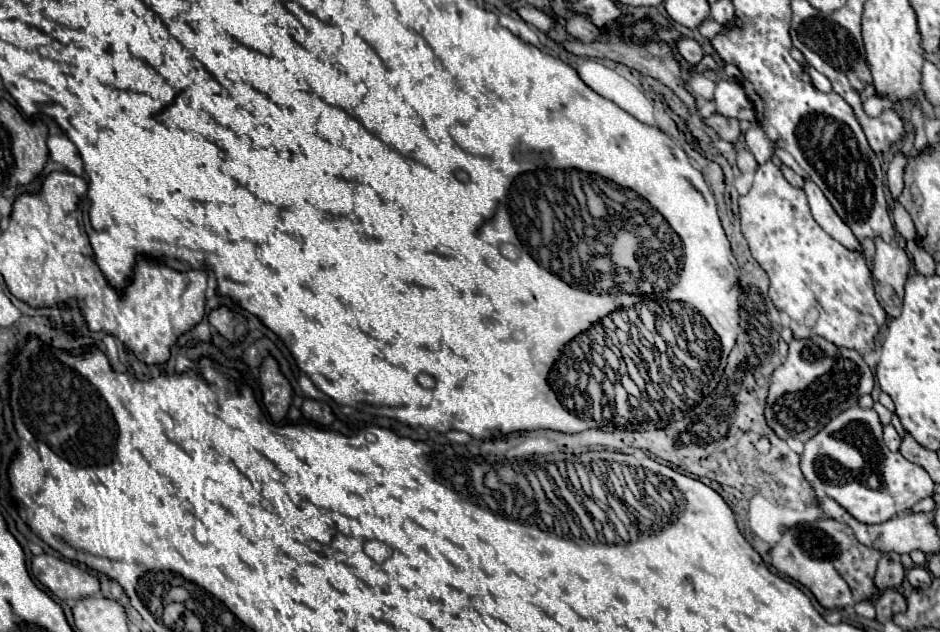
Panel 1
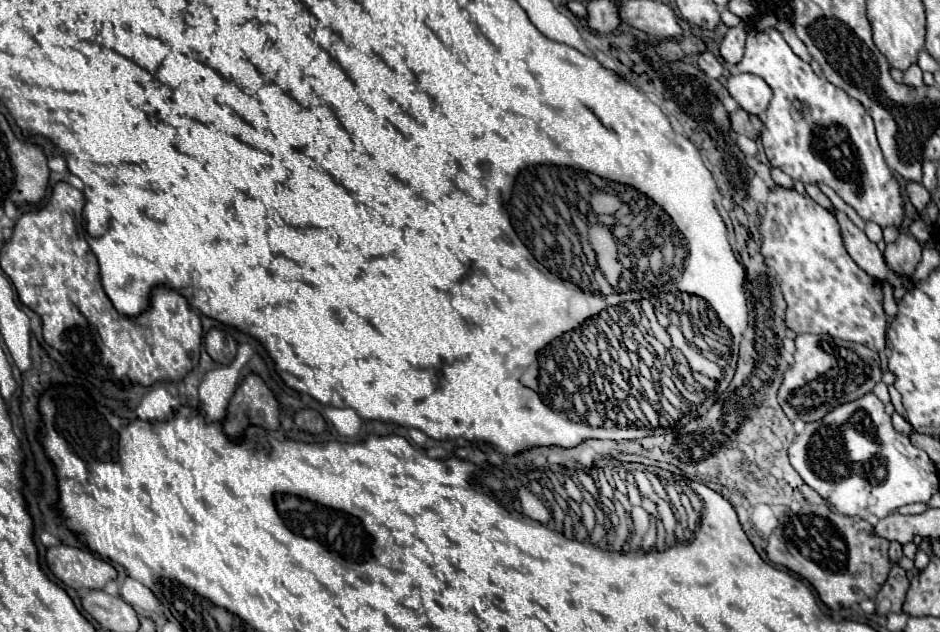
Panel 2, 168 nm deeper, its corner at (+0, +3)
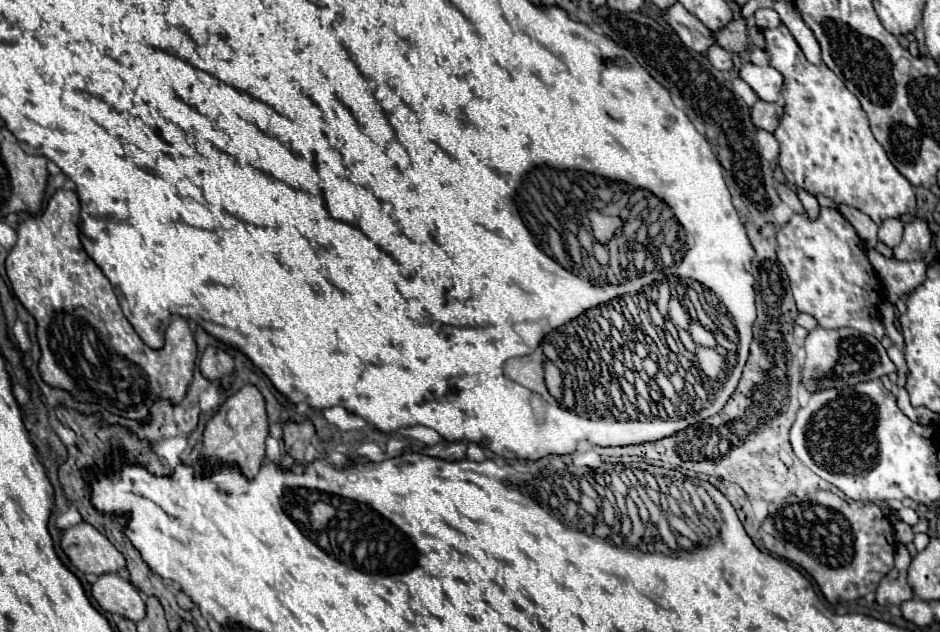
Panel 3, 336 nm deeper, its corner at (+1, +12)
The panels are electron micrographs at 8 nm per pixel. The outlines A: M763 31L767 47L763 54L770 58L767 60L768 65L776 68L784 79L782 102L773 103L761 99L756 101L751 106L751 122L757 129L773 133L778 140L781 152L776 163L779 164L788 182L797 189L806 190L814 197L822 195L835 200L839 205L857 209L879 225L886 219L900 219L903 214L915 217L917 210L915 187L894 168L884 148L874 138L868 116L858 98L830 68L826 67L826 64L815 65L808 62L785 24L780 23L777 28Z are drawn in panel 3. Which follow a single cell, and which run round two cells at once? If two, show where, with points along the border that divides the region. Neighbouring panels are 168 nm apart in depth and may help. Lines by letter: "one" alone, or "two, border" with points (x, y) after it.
A: two, border (782, 102), (781, 118), (773, 133)

